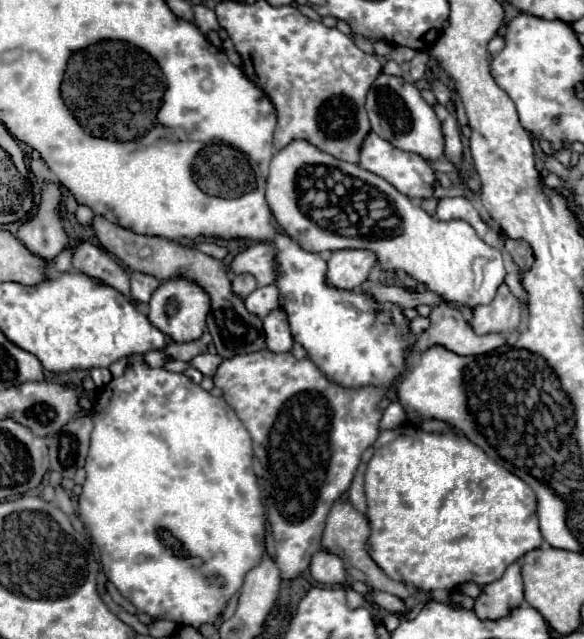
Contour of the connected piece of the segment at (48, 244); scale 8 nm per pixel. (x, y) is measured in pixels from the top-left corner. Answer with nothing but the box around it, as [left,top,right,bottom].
[16,159,68,259]

